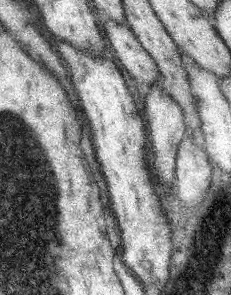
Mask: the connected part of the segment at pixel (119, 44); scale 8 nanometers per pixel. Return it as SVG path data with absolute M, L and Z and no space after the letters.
M103 19L107 40L117 54L117 60L134 78L138 88L147 90L149 86L158 84L161 72L157 63L147 55L128 24L116 24L113 20Z

